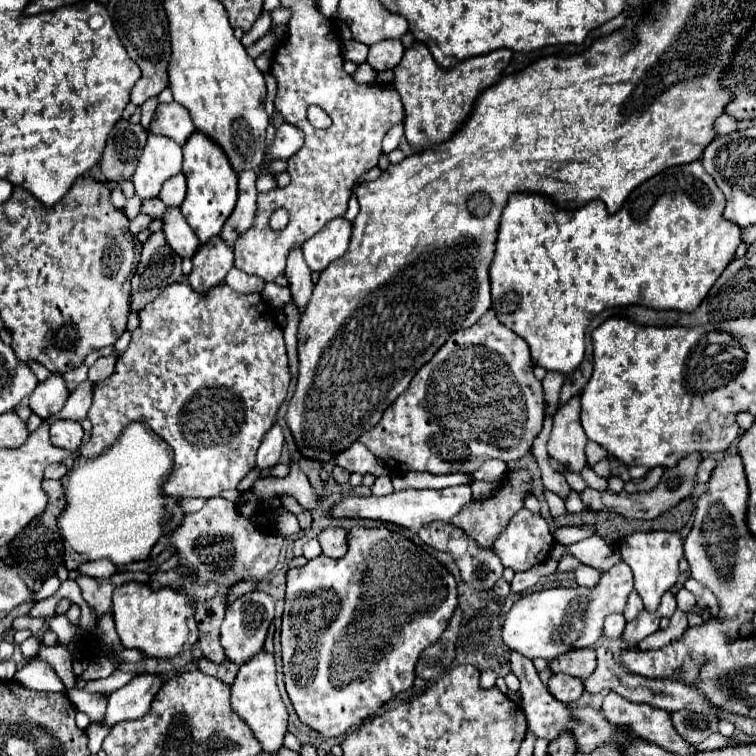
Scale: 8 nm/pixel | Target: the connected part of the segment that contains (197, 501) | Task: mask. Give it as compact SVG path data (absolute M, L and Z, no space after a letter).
M186 498L179 500L179 506L185 513L195 513L199 511L207 500L202 498Z

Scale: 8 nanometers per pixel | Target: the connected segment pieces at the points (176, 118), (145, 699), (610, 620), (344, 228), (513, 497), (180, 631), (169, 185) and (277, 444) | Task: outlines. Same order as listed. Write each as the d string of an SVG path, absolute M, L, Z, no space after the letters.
M177 102L159 104L155 110L155 116L151 120L151 126L149 126L151 134L167 136L167 138L175 140L177 144L185 144L185 140L189 138L189 134L193 130L195 130L195 126L189 118L189 112Z
M139 674L123 688L111 692L105 724L115 726L123 720L137 720L147 714L157 690L163 686L163 678L159 674Z
M609 614L607 618L605 618L605 634L609 636L609 638L619 638L621 634L623 634L623 628L625 628L625 618L623 618L623 614Z
M345 218L329 220L325 224L325 230L319 230L313 238L309 238L309 242L305 242L301 246L307 266L315 272L321 272L333 260L341 258L347 250L351 230L353 230L353 226Z
M523 470L519 472L509 472L507 480L501 484L503 490L499 494L495 494L489 500L473 500L465 510L461 510L461 514L457 514L457 518L453 518L451 524L457 524L465 534L469 534L471 538L475 538L475 542L483 548L491 548L493 538L497 538L497 532L501 532L509 518L513 518L513 514L523 508L523 496L529 494L529 486L531 486L531 476Z
M141 582L121 584L113 592L113 620L125 648L137 648L145 656L155 658L173 658L189 650L199 636L195 604L191 598L187 598L183 588L173 590L171 586L163 586L153 590L149 584Z
M181 172L181 174L169 178L169 180L163 184L163 188L161 188L161 192L159 192L159 198L163 200L163 204L165 204L167 208L173 208L173 206L181 206L181 204L183 204L185 192L187 192L187 186L185 186L185 176L183 176L183 172Z
M275 422L269 432L265 434L259 452L257 452L257 468L271 468L277 464L279 456L281 456L281 448L283 448L283 430L279 426L279 422Z

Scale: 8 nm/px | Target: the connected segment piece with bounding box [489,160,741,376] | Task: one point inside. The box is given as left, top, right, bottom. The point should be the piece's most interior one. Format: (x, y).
(553, 269)

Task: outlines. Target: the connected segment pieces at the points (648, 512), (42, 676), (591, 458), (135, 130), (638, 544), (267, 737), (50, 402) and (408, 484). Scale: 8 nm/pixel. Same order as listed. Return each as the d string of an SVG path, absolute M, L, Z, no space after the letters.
M689 454L685 458L681 458L673 468L665 468L659 484L649 490L649 492L637 492L637 494L625 494L623 492L611 492L611 490L593 490L593 488L585 488L579 496L583 500L583 504L591 510L609 510L609 512L619 512L623 514L625 518L639 518L639 520L651 520L651 518L657 518L659 514L667 512L669 508L677 506L683 498L691 496L693 490L695 490L695 476L697 476L697 468L701 464L703 456L701 454Z
M35 658L27 666L23 666L21 670L17 670L15 680L19 684L25 684L27 688L51 690L51 692L63 692L63 694L67 694L67 688L65 688L65 684L63 684L55 670L47 662L43 662L41 658Z
M587 442L587 462L591 466L595 466L601 458L605 458L605 450L601 446L597 446L595 442Z
M119 120L107 138L107 146L99 162L105 178L115 182L131 178L145 142L147 130L143 130L141 124Z
M649 530L649 532L635 532L629 534L621 542L621 556L629 564L633 576L635 576L635 590L639 592L645 610L657 612L661 596L677 582L679 576L679 560L683 556L683 544L677 532L665 532L665 530Z
M261 650L251 660L241 664L237 678L231 686L231 706L233 712L251 728L257 740L263 744L265 752L277 752L283 746L283 736L287 732L287 710L275 682L275 658L273 654Z
M51 372L49 378L39 382L37 390L33 390L33 394L29 398L29 408L37 416L47 418L47 416L59 414L59 410L65 406L67 398L69 398L69 390L67 390L63 376L57 372Z
M407 472L403 476L393 476L393 488L447 488L457 484L473 484L469 474L447 474L447 476L433 476L429 472Z

